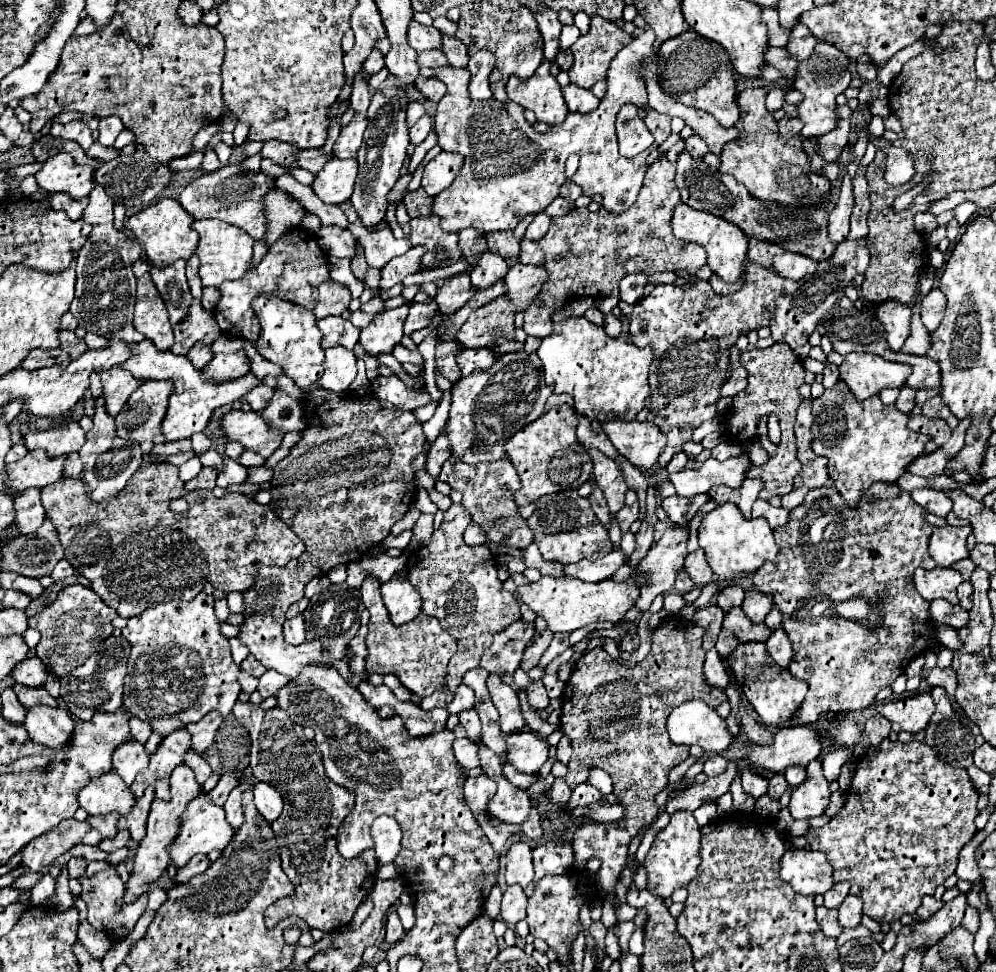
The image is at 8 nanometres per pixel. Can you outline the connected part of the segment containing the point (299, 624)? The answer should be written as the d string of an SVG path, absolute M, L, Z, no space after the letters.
M297 615L293 619L287 619L283 625L283 635L285 635L285 641L291 645L305 643L305 621L303 621L303 617Z

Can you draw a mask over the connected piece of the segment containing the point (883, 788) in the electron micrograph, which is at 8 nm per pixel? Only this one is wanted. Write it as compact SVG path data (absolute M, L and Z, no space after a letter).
M885 739L879 747L869 747L869 751L859 757L857 761L857 769L855 769L855 775L853 775L853 783L851 783L851 789L847 793L847 801L843 805L843 809L833 817L833 821L821 829L811 829L805 837L807 841L811 843L811 849L815 851L821 851L827 855L829 863L833 865L835 873L835 881L849 881L851 883L851 895L859 897L863 901L863 913L875 921L883 919L883 921L899 921L903 915L913 915L915 909L921 905L921 899L925 895L933 895L935 889L939 885L945 883L945 879L949 875L955 873L957 869L957 861L959 861L959 851L971 841L971 837L977 833L977 827L975 827L975 817L977 817L977 789L973 787L969 775L965 769L957 769L957 767L951 767L951 765L945 765L935 753L933 749L927 745L927 743L919 743L919 741L913 741L913 743L901 743L901 741L891 741L891 739Z

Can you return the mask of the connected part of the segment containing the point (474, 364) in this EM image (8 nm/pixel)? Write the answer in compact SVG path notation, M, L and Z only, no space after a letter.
M489 348L461 350L457 355L457 365L461 369L461 375L471 375L475 369L489 369L493 365L493 361L497 359L497 355Z

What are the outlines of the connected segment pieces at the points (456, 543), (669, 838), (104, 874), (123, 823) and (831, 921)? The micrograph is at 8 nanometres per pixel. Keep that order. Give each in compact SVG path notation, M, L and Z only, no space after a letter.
M451 505L445 511L441 527L435 529L431 543L407 561L407 577L423 599L423 613L437 617L445 631L449 631L459 645L457 653L449 661L447 685L451 685L451 689L445 693L437 691L431 697L421 699L419 707L425 711L431 711L435 707L447 707L453 701L455 685L459 685L469 669L479 665L483 651L491 645L491 637L513 621L521 619L519 601L513 593L507 593L503 589L503 583L497 577L497 557L493 557L487 547L465 545L463 533L469 523L469 511L463 505Z
M691 811L673 813L669 825L663 831L659 831L643 861L643 867L647 869L647 891L651 891L661 899L667 899L673 895L673 891L687 887L697 877L697 867L701 861L699 841L701 841L701 833L693 813Z
M113 867L99 871L93 877L81 875L79 883L83 887L81 899L89 909L89 923L97 931L101 931L101 927L105 933L111 933L117 927L133 929L147 907L147 895L143 895L135 903L123 905L121 913L115 913L115 903L119 897L123 897L125 883Z
M147 789L145 795L135 801L133 809L131 809L127 815L121 815L121 817L119 817L119 823L117 823L119 829L127 829L127 831L131 833L131 839L137 841L137 843L145 837L147 815L149 815L149 809L151 809L153 799L155 799L153 789Z
M817 907L817 921L821 925L821 931L827 935L827 937L839 937L843 927L839 925L839 919L837 919L837 909L825 909L825 907Z

